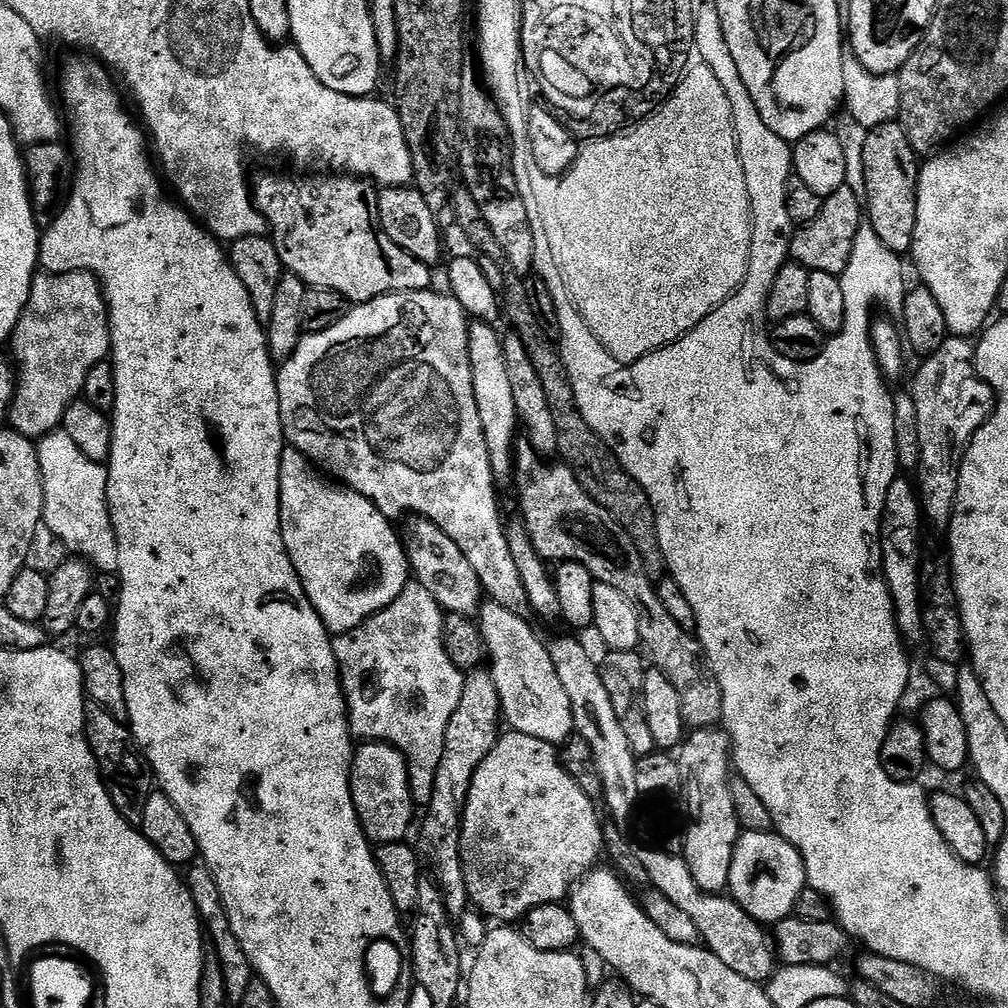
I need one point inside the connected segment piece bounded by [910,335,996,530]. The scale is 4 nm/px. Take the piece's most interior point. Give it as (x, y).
(953, 401)

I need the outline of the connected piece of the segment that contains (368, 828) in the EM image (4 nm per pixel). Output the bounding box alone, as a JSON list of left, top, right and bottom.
[350,740,412,845]

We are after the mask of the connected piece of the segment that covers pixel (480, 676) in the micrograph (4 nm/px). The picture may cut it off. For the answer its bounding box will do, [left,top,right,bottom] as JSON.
[418,670,502,918]

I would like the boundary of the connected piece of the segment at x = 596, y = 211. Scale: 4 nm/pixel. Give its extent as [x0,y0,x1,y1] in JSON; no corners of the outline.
[522,68,752,360]

